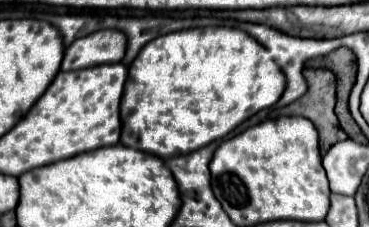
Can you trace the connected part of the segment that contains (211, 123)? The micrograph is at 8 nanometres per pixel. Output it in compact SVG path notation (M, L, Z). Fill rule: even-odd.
M208 26L170 32L148 42L128 68L128 80L120 102L124 146L144 150L158 158L174 158L190 154L218 138L230 134L244 120L272 106L284 92L284 76L270 52L266 52L252 36L238 28Z

